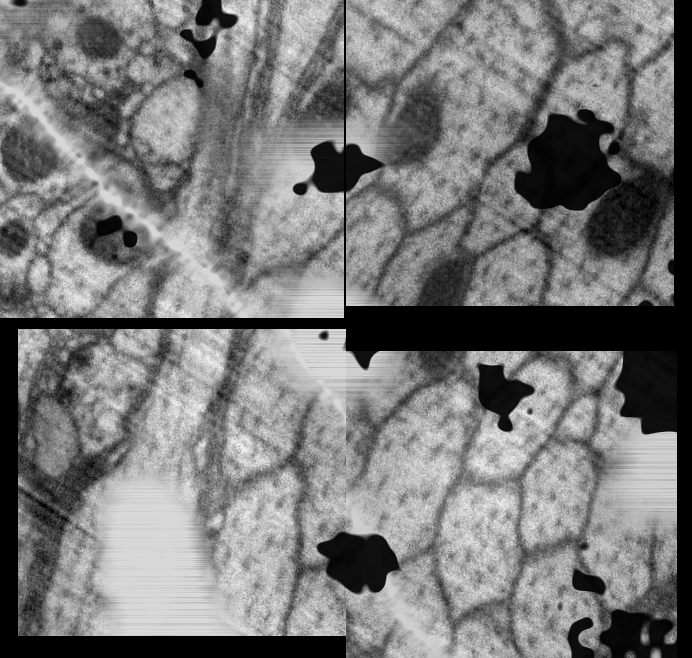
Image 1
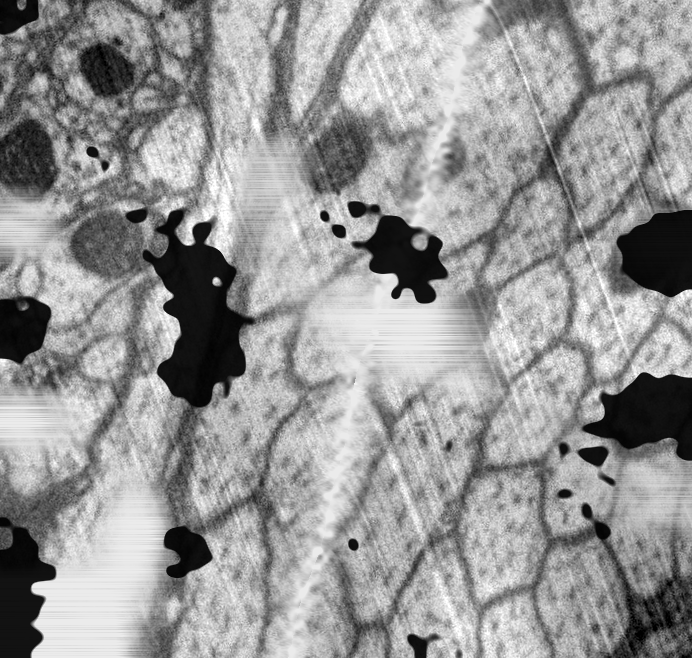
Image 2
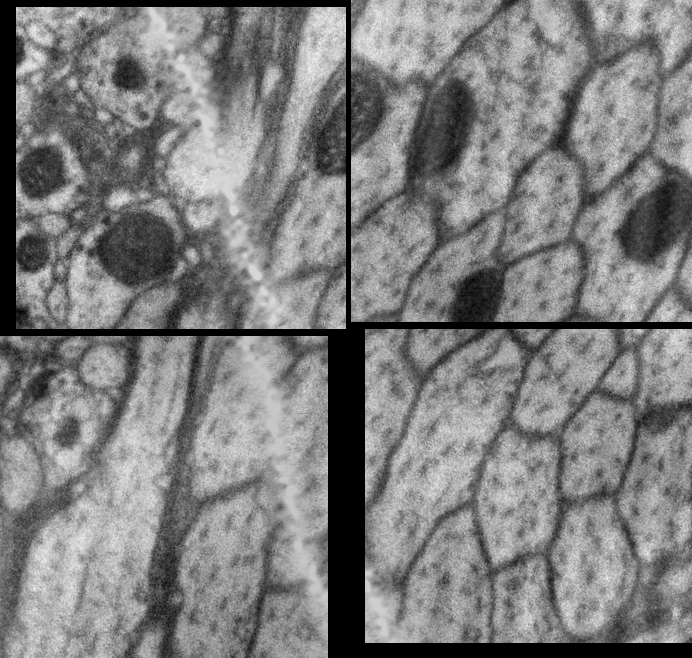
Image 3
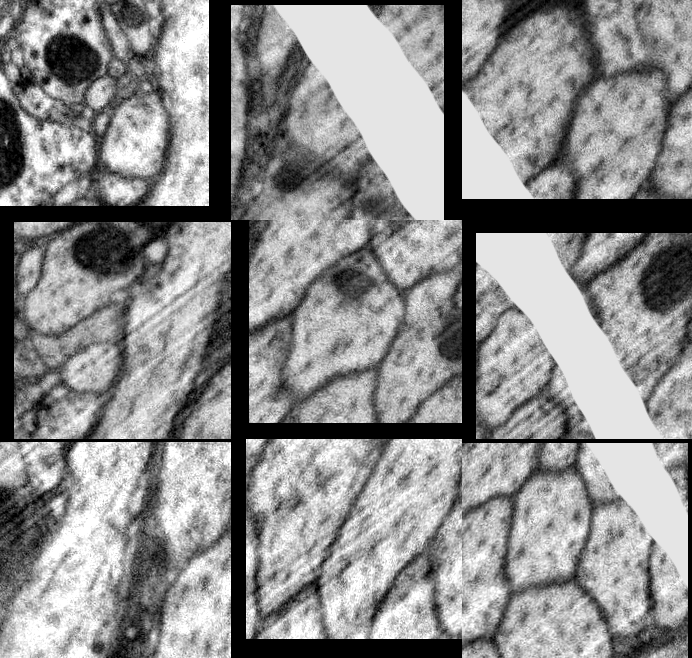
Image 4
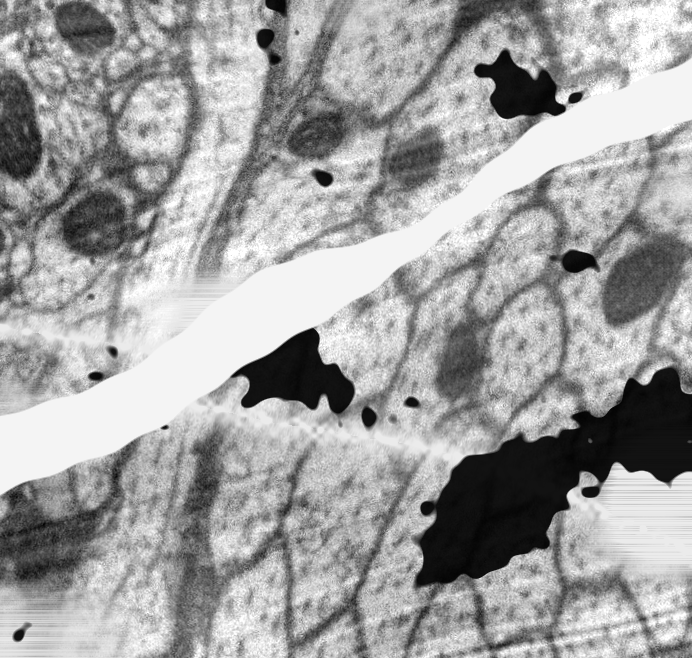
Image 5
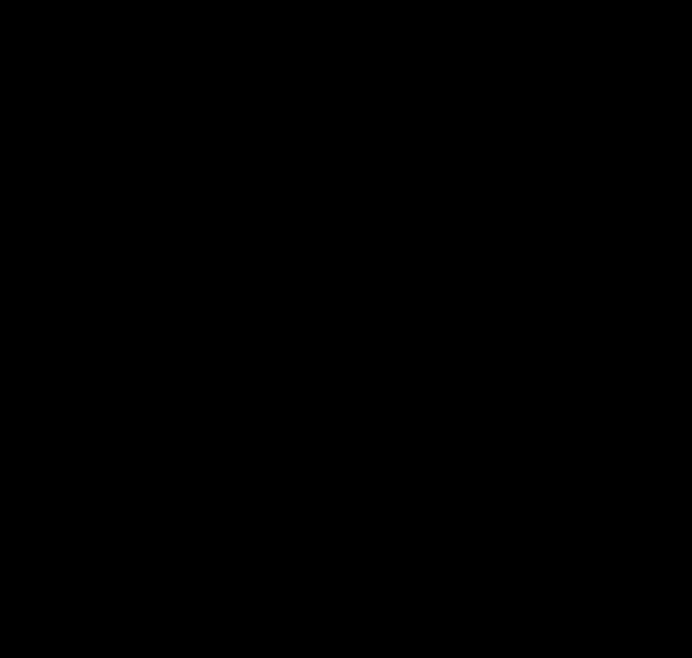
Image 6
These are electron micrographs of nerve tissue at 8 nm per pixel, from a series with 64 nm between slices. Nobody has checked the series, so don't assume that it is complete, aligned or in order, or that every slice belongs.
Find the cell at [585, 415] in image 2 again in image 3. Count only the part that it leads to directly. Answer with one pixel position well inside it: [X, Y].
[621, 380]

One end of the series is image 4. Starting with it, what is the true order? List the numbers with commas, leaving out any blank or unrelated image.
4, 5, 2, 1, 3

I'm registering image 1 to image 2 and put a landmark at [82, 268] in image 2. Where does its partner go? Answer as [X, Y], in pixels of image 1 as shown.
[90, 257]

